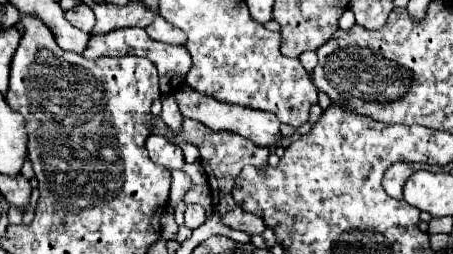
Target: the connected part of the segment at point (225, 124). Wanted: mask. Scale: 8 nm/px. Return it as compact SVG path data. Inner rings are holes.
M189 86L177 90L175 98L177 98L179 110L181 110L181 114L185 118L199 120L199 122L203 122L205 126L209 126L213 130L219 130L219 128L221 130L231 130L235 134L241 134L241 136L253 140L257 146L263 146L263 148L277 146L277 140L281 136L281 122L279 122L279 118L273 112L259 112L259 110L253 110L253 108L243 108L243 106L233 106L233 104L221 104L215 98L199 94L193 88L189 88Z

